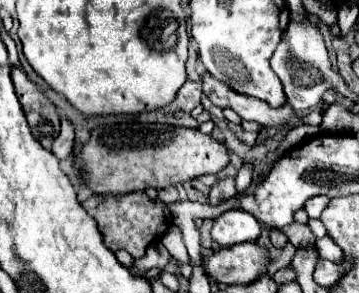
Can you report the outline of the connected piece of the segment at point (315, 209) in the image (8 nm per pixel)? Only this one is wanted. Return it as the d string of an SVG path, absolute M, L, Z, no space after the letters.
M312 197L310 201L306 201L306 205L304 205L304 211L308 213L308 217L320 217L320 213L322 213L322 209L328 205L328 201L330 199L326 199L326 197Z

